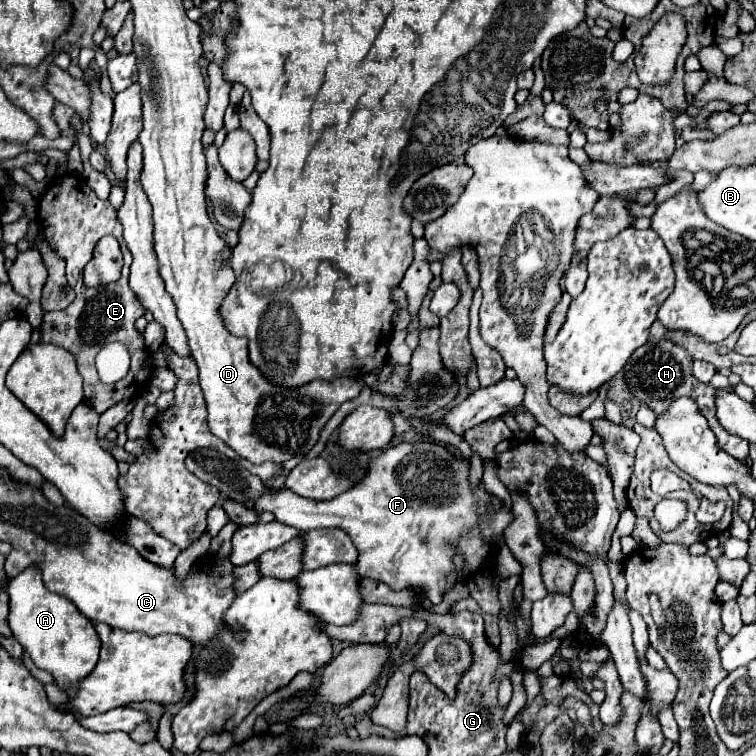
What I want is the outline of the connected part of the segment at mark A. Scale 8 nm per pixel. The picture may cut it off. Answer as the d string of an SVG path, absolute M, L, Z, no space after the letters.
M32 565L10 579L6 591L9 595L8 625L14 633L14 639L32 657L34 665L52 673L54 683L62 691L88 677L96 667L100 651L100 637L94 629L94 623L84 617L72 605L72 601L46 589L38 565Z

